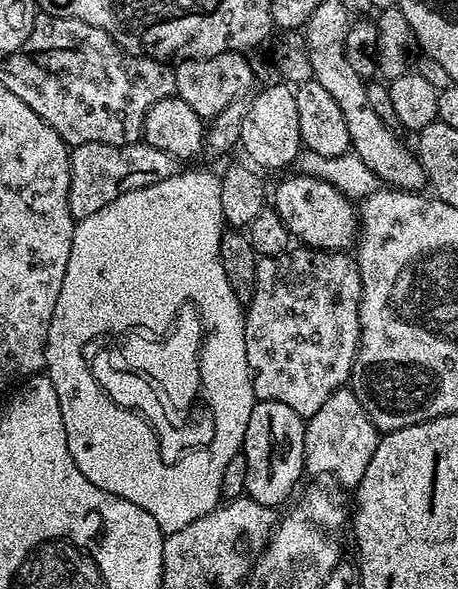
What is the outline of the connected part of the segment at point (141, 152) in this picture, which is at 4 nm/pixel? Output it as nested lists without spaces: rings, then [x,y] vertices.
[[[139,140],[133,146],[113,146],[112,144],[80,144],[70,151],[70,192],[68,202],[76,220],[92,216],[100,208],[112,204],[129,190],[151,186],[160,180],[179,173],[180,166],[171,154],[151,149],[145,141]]]

